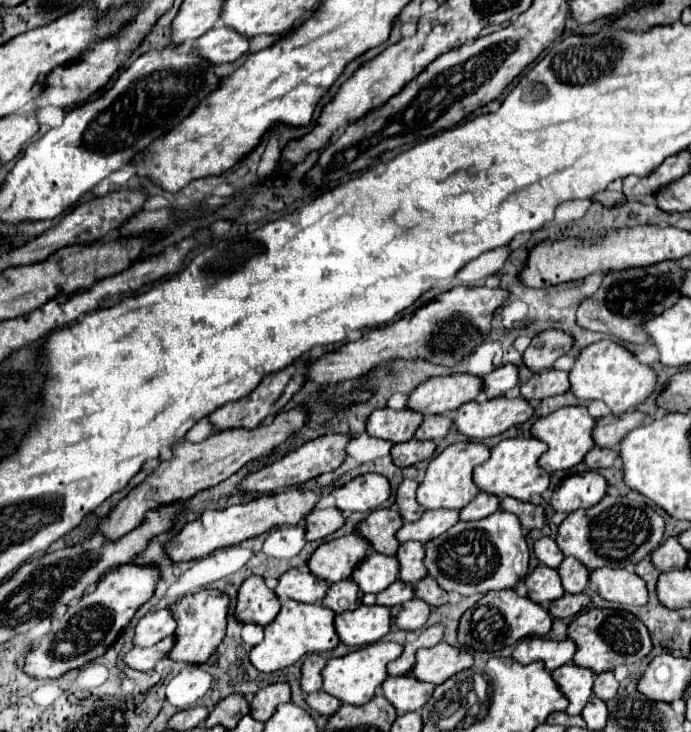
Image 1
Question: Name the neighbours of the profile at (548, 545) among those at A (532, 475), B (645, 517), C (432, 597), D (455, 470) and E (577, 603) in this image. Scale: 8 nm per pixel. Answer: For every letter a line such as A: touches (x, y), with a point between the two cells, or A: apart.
A: apart
B: touches (559, 547)
C: apart
D: apart
E: apart

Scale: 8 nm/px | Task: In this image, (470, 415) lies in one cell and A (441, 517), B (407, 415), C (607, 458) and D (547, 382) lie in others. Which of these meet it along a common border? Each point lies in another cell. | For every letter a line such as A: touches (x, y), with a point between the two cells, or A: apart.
A: apart
B: apart
C: apart
D: touches (527, 399)

